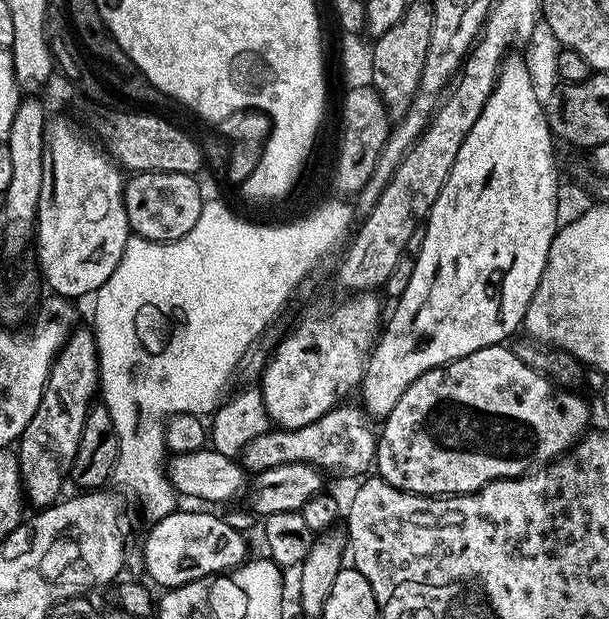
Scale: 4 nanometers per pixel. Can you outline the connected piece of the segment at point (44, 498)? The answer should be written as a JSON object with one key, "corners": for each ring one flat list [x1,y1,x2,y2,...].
{"corners":[[75,326,54,358,40,405,16,445,24,495,36,509,49,507,63,494,62,487,68,481,79,449,84,421,100,391,98,346,93,330,82,326]]}

